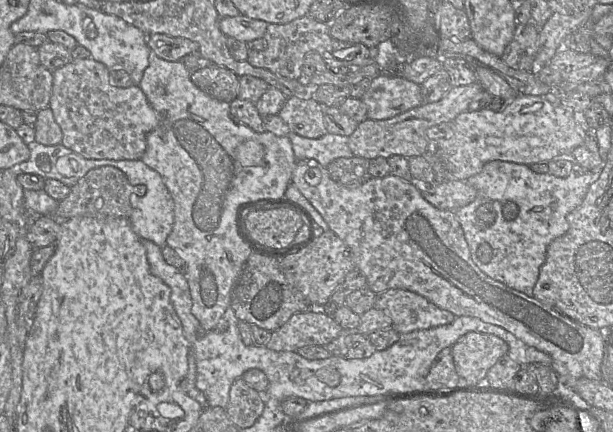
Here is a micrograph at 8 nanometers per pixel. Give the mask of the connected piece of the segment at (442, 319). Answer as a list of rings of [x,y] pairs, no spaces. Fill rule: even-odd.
[[[389,289],[377,294],[374,308],[392,319],[392,328],[399,334],[449,324],[456,317],[423,296],[404,289]]]

